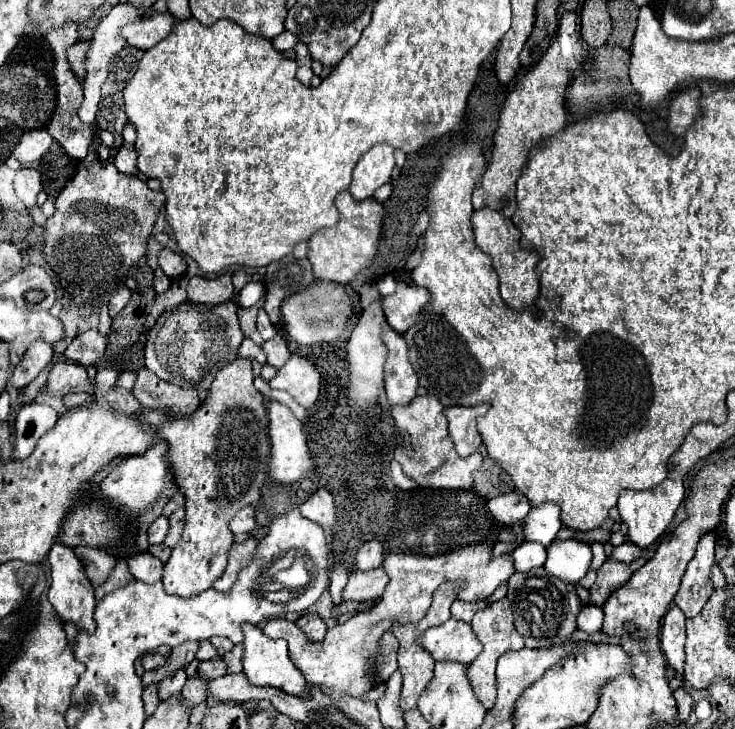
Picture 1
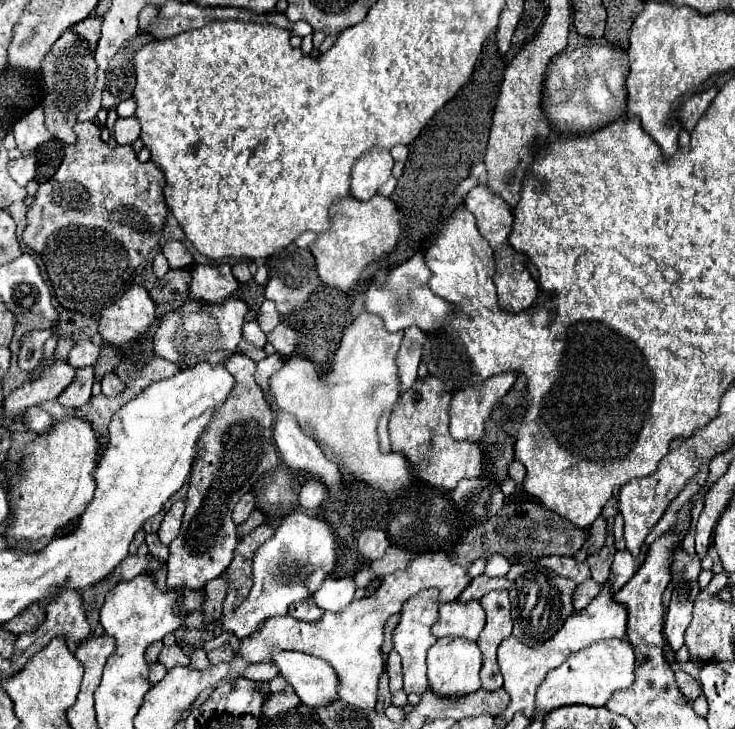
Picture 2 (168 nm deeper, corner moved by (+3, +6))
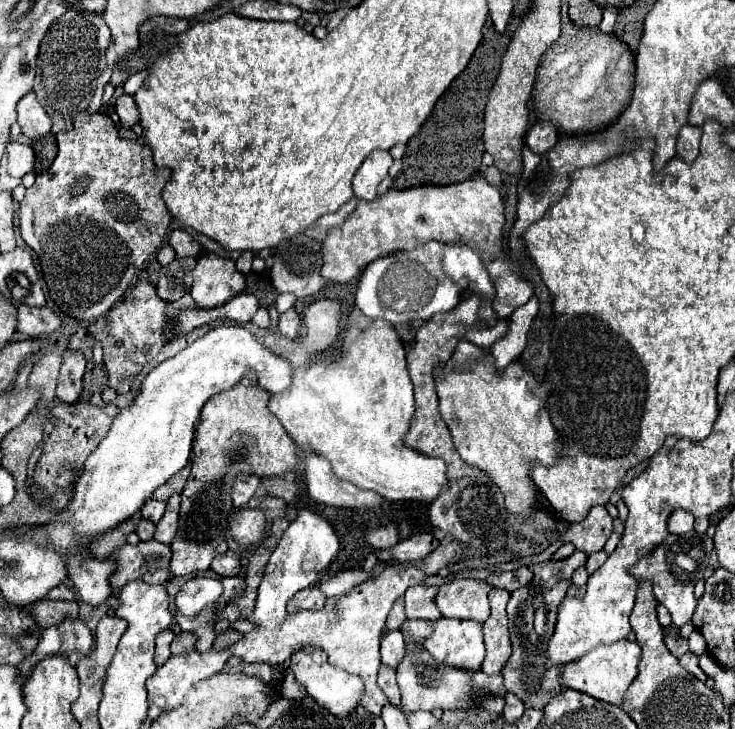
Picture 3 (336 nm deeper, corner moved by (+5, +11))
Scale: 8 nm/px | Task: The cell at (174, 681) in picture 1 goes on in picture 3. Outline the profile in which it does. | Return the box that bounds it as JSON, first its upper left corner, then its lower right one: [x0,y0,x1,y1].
[170,632,194,654]

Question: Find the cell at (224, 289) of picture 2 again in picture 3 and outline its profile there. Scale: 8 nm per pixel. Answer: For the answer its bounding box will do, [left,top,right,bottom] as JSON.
[190,254,244,308]

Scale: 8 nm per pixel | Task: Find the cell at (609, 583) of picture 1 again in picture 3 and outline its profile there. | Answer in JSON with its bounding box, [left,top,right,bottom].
[586,550,608,574]

